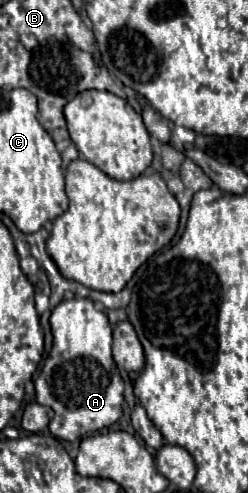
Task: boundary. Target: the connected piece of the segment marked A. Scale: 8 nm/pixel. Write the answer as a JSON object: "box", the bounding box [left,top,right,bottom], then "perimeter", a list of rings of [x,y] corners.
{"box":[36,298,124,442],"perimeter":[[[72,298],[62,300],[50,316],[50,326],[54,334],[54,346],[50,356],[44,360],[44,366],[36,378],[36,400],[48,408],[54,410],[54,420],[50,422],[52,436],[74,442],[80,440],[86,432],[96,432],[102,428],[108,428],[122,416],[122,404],[124,404],[124,382],[118,374],[118,368],[112,360],[112,330],[108,324],[108,316],[94,308],[92,300],[88,298]]]}

